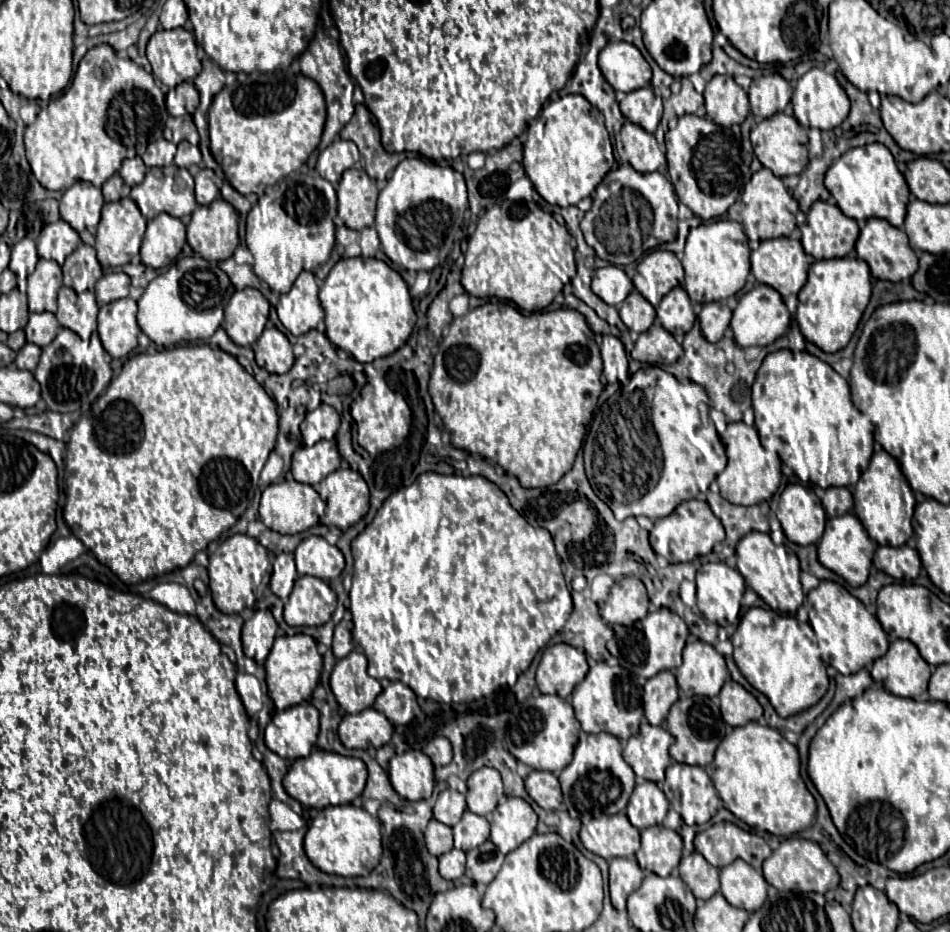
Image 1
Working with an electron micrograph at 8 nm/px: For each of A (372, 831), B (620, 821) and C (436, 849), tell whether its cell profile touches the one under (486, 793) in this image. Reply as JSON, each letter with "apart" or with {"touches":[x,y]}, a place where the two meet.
{"A":"apart","B":"apart","C":"apart"}

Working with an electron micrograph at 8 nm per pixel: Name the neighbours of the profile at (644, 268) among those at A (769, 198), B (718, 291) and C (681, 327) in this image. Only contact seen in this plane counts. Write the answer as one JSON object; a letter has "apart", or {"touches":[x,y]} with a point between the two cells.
{"A":"apart","B":{"touches":[683,272]},"C":{"touches":[666,294]}}

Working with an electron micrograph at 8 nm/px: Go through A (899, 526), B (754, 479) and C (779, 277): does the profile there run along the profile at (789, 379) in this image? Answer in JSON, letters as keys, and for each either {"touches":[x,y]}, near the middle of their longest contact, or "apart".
{"A":{"touches":[863,471]},"B":{"touches":[765,447]},"C":"apart"}

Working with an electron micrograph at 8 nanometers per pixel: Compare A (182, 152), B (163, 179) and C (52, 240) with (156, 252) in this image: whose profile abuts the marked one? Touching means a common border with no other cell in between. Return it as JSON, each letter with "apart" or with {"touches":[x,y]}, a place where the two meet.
{"A":"apart","B":{"touches":[167,214]},"C":"apart"}

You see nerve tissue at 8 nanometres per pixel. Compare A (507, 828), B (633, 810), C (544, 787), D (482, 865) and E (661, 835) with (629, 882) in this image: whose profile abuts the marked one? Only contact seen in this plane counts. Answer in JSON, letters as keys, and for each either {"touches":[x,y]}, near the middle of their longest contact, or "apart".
{"A":"apart","B":"apart","C":"apart","D":"apart","E":{"touches":[639,865]}}

